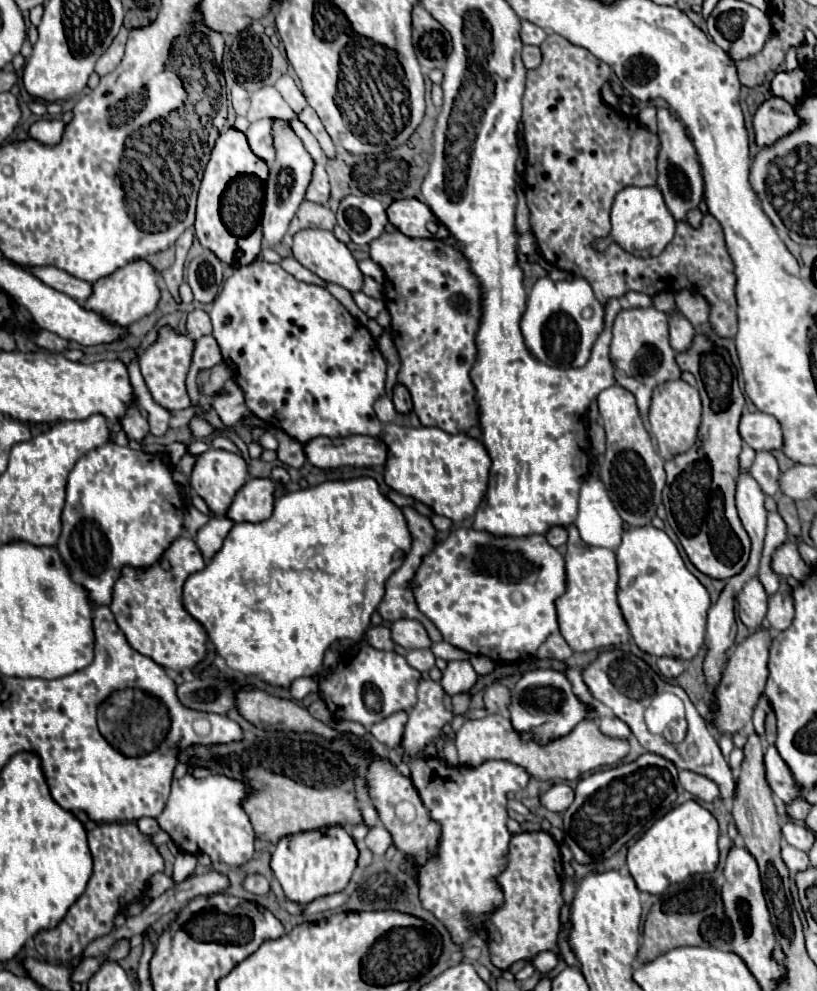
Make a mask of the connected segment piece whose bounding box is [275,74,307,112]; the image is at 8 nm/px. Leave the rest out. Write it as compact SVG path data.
M283 74L277 82L275 82L275 88L281 92L281 96L287 100L287 104L295 110L295 112L301 112L305 106L307 106L307 100L303 96L303 92L297 88L297 84L293 82L293 78L289 74Z

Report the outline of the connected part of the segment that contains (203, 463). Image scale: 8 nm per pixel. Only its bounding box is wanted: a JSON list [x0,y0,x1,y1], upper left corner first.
[191,448,247,516]

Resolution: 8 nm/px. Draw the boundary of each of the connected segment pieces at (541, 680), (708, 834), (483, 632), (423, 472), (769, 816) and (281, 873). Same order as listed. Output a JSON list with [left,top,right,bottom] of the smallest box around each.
[[509,670,593,746],[627,800,719,894],[409,528,565,662],[381,424,491,522],[733,734,789,890],[271,826,357,904]]

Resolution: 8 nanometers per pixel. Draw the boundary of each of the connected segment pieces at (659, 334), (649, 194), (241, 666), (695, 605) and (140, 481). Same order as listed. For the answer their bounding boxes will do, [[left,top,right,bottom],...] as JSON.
[[611,308,681,422],[609,186,675,258],[183,478,411,688],[615,526,711,658],[57,442,183,606]]

